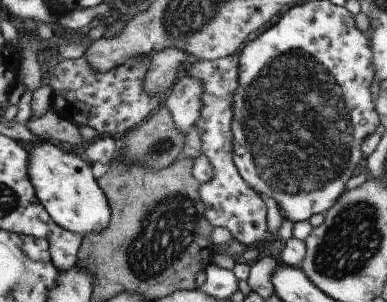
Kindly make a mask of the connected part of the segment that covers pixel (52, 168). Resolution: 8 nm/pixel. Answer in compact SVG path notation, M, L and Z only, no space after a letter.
M37 140L29 147L31 152L31 180L39 195L40 202L59 226L72 233L86 236L100 233L111 224L112 210L96 176L92 163L85 156L74 156L62 152L58 146Z

